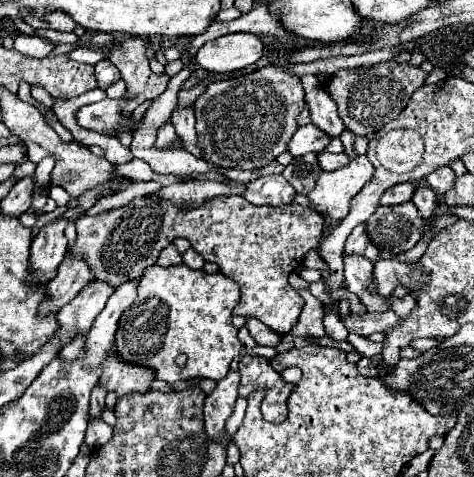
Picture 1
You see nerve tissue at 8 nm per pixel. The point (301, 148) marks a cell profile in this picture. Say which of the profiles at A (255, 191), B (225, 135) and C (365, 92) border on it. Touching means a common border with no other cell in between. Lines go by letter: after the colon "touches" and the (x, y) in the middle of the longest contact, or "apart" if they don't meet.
A: apart
B: touches (290, 138)
C: apart

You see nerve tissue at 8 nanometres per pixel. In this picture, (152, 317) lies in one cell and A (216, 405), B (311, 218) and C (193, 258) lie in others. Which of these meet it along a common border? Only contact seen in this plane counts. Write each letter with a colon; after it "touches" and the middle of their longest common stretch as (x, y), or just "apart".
A: touches (223, 376)
B: touches (238, 288)
C: touches (191, 266)

